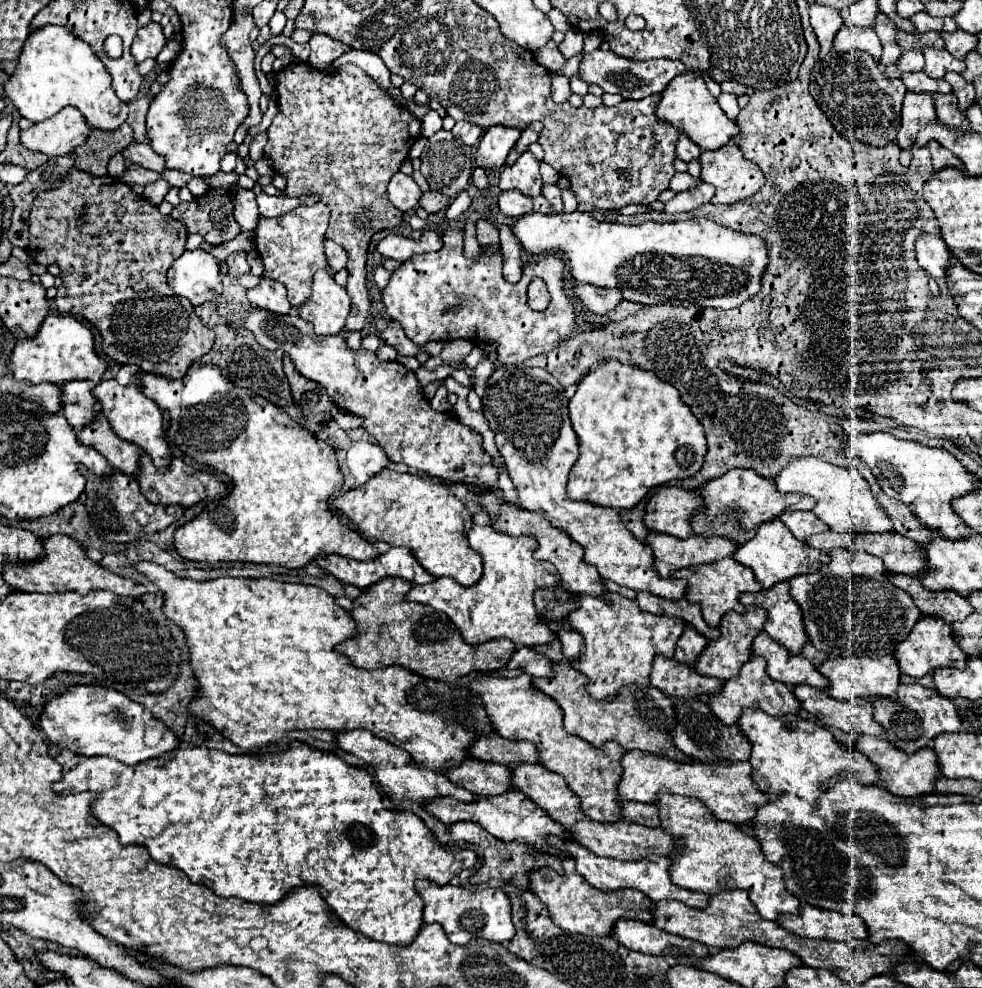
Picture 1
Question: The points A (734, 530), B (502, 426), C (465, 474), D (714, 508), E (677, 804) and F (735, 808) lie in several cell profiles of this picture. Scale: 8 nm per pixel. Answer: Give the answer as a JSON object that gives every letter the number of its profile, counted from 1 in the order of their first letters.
{"A":1,"B":2,"C":3,"D":1,"E":4,"F":5}

